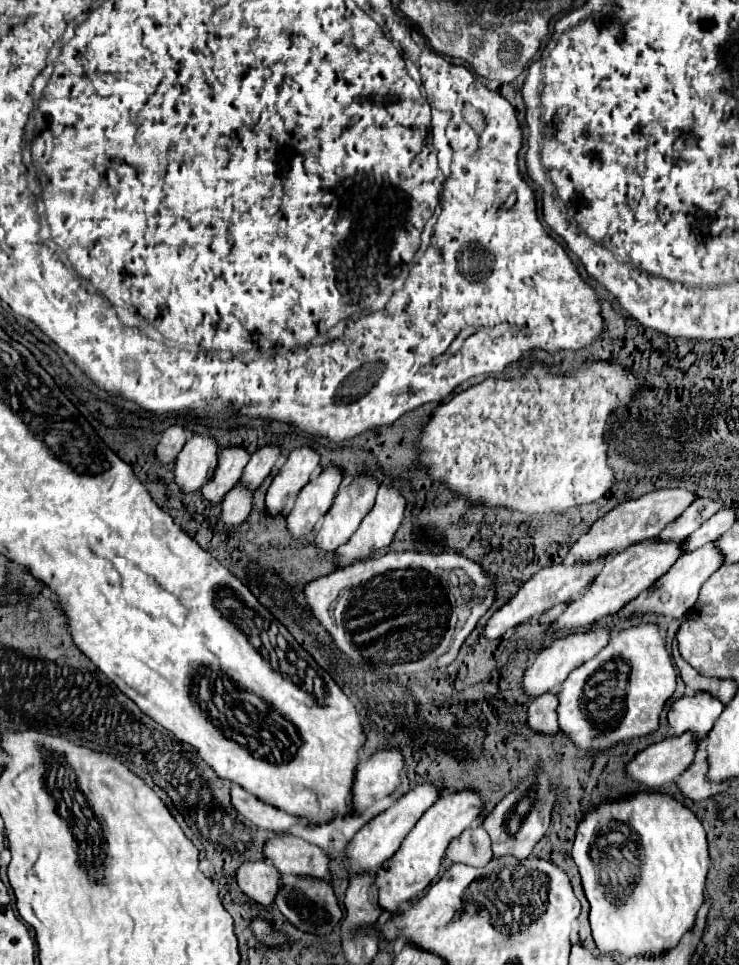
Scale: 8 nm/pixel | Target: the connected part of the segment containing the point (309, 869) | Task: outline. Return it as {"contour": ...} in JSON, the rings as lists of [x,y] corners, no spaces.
{"contour":[[[278,834],[264,846],[264,854],[274,866],[288,876],[312,876],[330,882],[328,854],[302,838],[292,834]]]}

